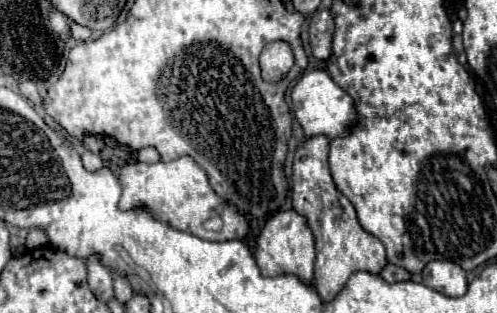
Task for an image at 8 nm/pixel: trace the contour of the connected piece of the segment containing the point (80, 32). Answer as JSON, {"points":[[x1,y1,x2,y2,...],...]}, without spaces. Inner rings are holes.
{"points":[[75,21,69,23,69,29,71,29,71,37,77,39,77,41,87,41,87,39,91,39,91,29,87,29,87,27,83,27,83,25,77,25]]}

